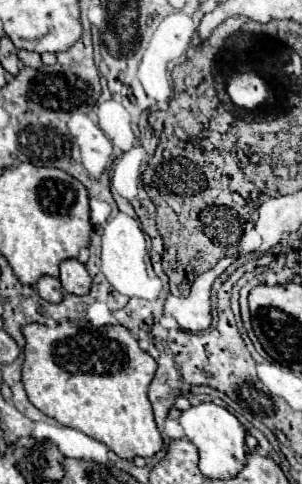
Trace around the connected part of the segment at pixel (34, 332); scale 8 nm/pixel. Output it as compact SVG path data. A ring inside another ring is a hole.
M86 320L62 322L58 326L46 324L26 324L22 328L26 338L24 364L22 364L22 384L28 400L42 410L46 416L54 418L62 426L76 428L86 436L100 440L114 454L128 456L154 456L162 448L162 436L156 428L152 406L148 402L148 384L156 372L156 360L138 348L136 338L124 326L92 326Z

